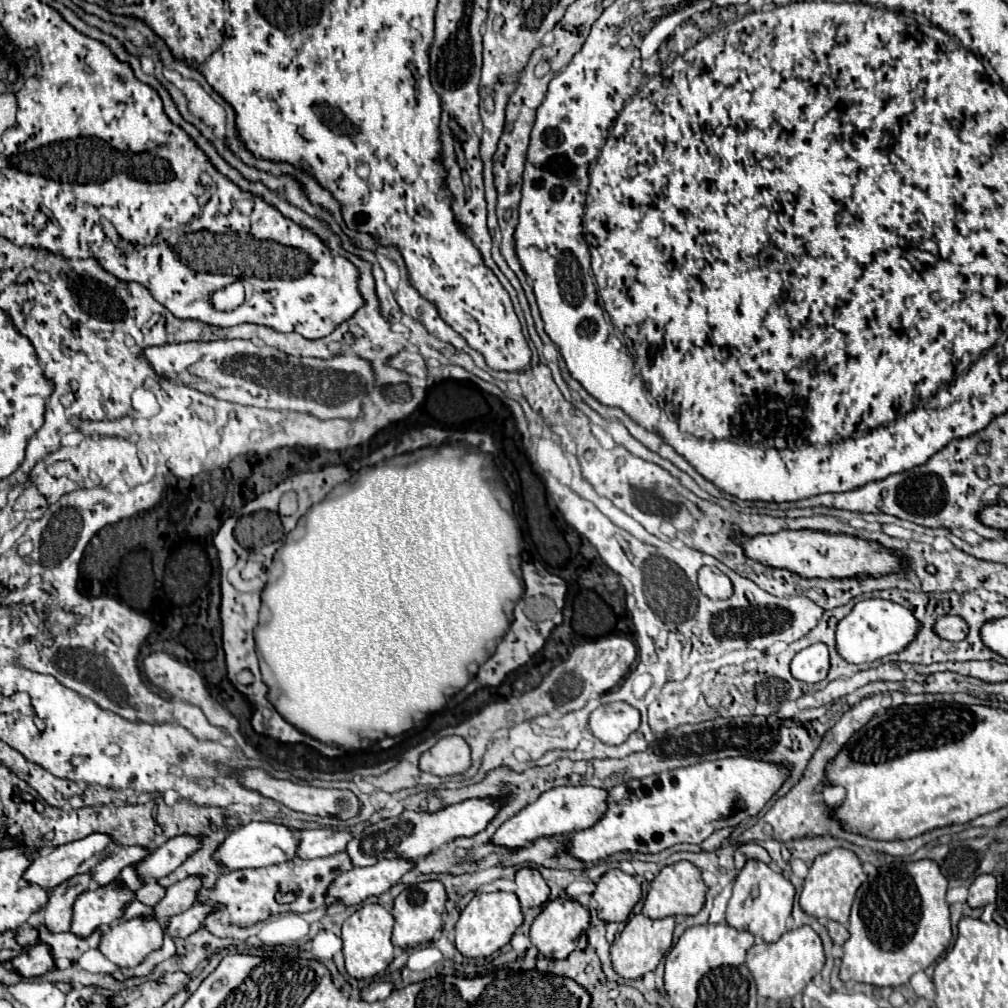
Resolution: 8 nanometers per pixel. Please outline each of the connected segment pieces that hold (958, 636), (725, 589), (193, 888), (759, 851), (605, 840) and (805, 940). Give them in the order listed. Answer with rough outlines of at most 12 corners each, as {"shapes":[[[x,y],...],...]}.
{"shapes":[[[942,615],[934,623],[938,637],[962,641],[968,633],[966,621]],[[718,567],[698,571],[698,587],[710,599],[732,595],[730,579]],[[200,875],[186,877],[166,891],[148,919],[178,915],[196,903]],[[758,843],[740,845],[734,853],[736,871],[748,859],[770,863],[770,855]],[[704,761],[610,789],[570,833],[586,863],[702,843],[768,803],[790,763]],[[808,925],[758,941],[746,965],[760,997],[790,999],[824,965]]]}

